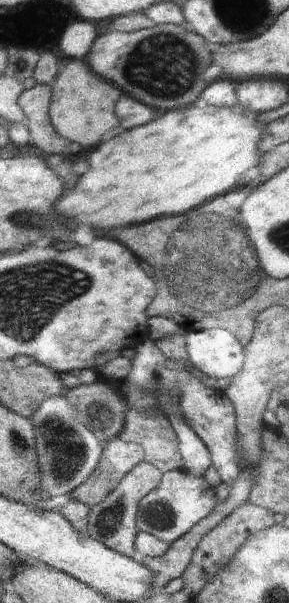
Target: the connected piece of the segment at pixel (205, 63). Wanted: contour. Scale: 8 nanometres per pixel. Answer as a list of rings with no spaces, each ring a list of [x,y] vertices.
[[[158,24],[134,33],[98,33],[87,63],[95,74],[116,83],[126,95],[150,105],[152,109],[170,111],[188,107],[208,87],[204,75],[212,65],[212,51],[206,41],[205,37],[186,26],[174,24]]]

